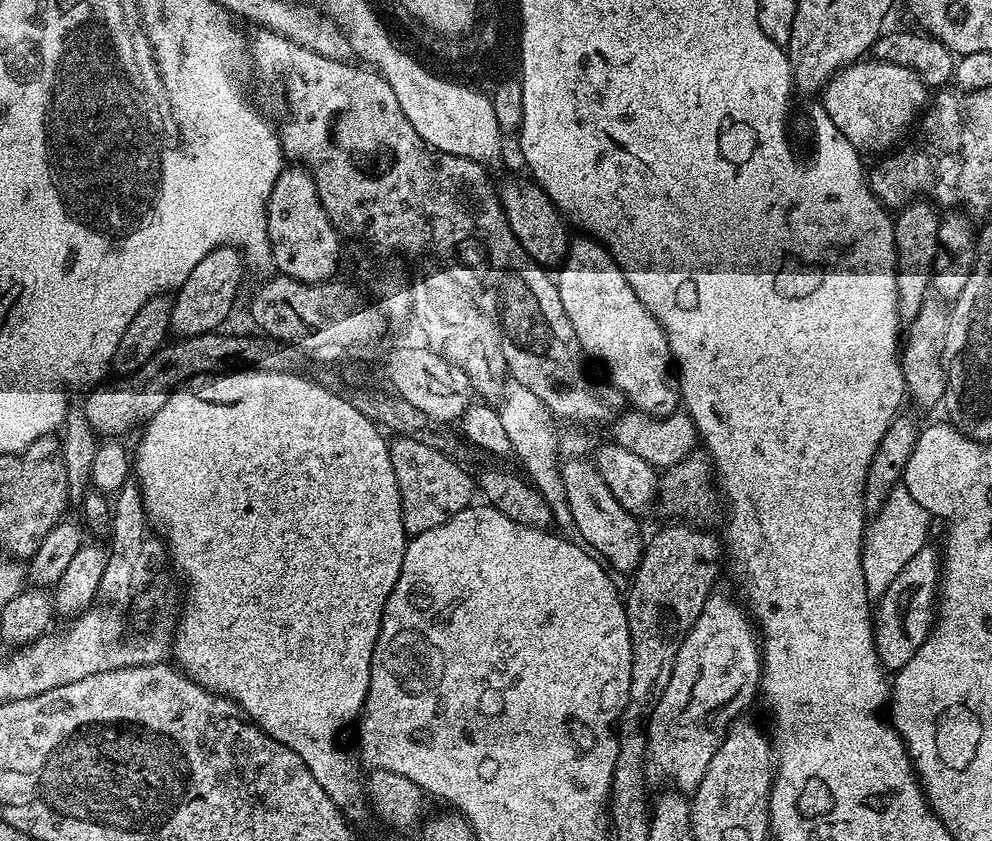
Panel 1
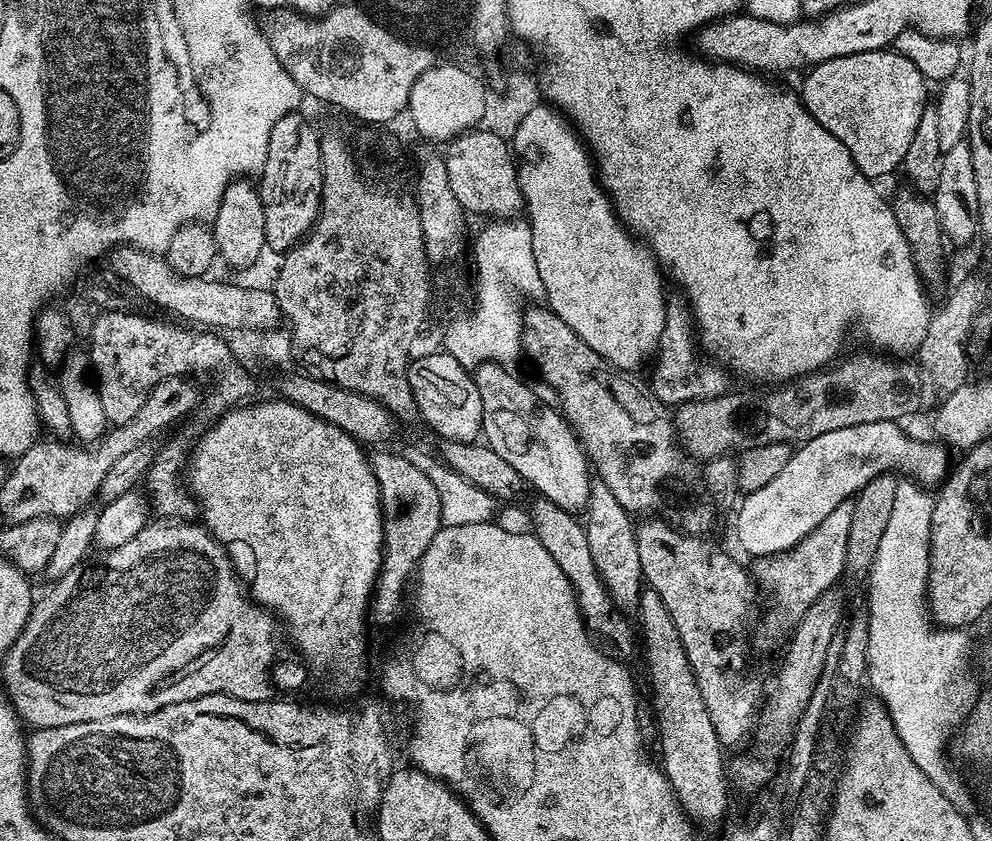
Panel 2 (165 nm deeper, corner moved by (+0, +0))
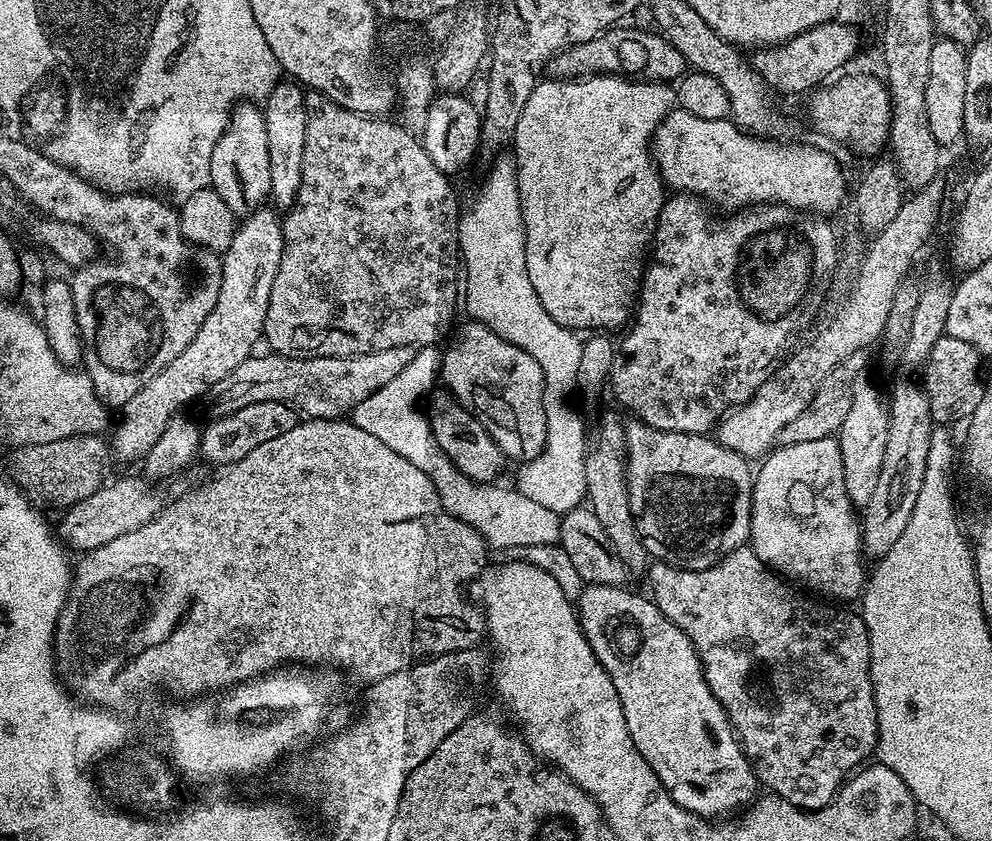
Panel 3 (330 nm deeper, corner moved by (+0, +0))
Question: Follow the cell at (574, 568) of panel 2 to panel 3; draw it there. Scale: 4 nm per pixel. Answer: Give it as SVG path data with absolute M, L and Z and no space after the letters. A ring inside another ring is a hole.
M587 585L578 601L578 615L580 629L584 631L586 642L590 642L590 650L594 650L606 674L610 674L614 690L618 690L622 714L626 714L626 730L630 730L638 754L642 754L654 774L658 774L670 798L695 816L728 818L747 809L758 796L756 772L736 739L736 731L728 721L726 710L718 698L712 696L700 656L690 638L686 638L686 634L682 634L682 630L658 610L655 600L626 589L624 586Z

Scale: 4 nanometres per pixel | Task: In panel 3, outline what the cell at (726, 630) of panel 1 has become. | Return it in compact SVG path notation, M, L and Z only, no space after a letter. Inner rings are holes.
M861 378L852 385L852 401L850 402L850 414L846 414L846 422L842 422L840 431L838 433L838 439L840 441L840 449L842 450L842 470L844 471L844 477L846 478L846 494L850 498L850 502L857 509L863 510L870 502L870 498L874 495L874 490L878 487L878 478L882 475L882 454L886 454L886 434L888 433L888 418L889 418L889 405L880 397L880 392L872 384L867 384L867 379Z

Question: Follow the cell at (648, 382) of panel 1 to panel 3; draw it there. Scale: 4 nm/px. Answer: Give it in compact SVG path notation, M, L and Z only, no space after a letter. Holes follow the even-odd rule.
M593 74L574 80L547 79L541 79L527 99L526 106L522 109L522 118L518 118L518 126L510 143L511 151L514 153L520 209L524 219L526 274L530 278L530 286L534 286L534 294L538 294L538 302L542 302L546 314L550 314L554 322L573 330L581 330L580 328L611 330L610 328L620 327L623 329L631 321L638 303L646 257L650 252L652 237L656 235L656 223L666 199L666 185L660 179L660 169L652 158L650 141L656 127L663 122L669 112L673 111L676 104L676 89L668 82L629 78L623 74Z

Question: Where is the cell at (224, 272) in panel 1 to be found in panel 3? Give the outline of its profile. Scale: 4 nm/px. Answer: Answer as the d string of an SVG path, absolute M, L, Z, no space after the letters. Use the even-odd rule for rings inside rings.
M241 102L232 109L228 127L210 154L210 186L237 218L248 216L271 197L266 122L263 111L255 103Z

